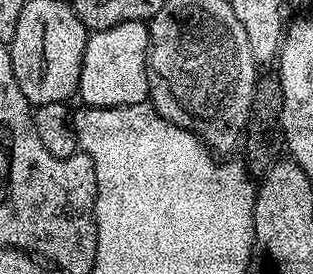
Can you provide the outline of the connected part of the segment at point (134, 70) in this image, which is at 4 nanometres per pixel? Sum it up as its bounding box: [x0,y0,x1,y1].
[77,22,151,108]

